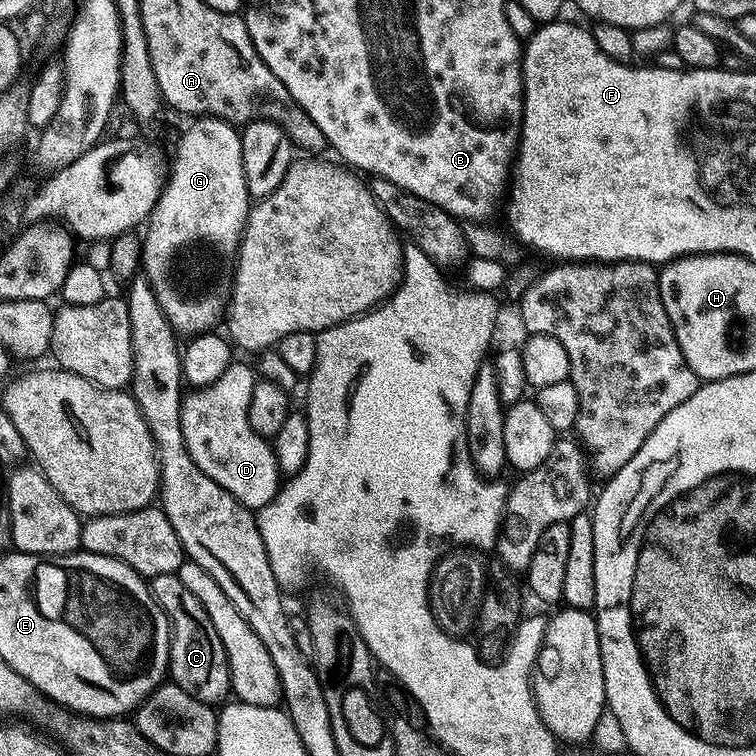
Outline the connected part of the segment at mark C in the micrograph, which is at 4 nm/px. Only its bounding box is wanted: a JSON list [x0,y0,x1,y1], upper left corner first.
[150,574,230,702]

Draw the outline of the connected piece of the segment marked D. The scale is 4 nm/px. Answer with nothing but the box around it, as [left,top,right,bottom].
[180,362,282,510]

